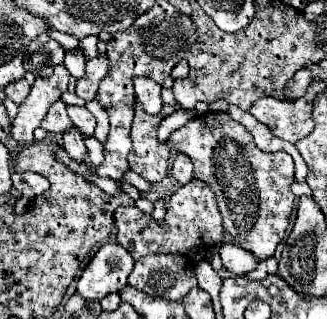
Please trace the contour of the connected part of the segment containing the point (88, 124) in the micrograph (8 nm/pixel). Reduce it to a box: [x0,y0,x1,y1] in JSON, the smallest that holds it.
[68,106,96,134]

